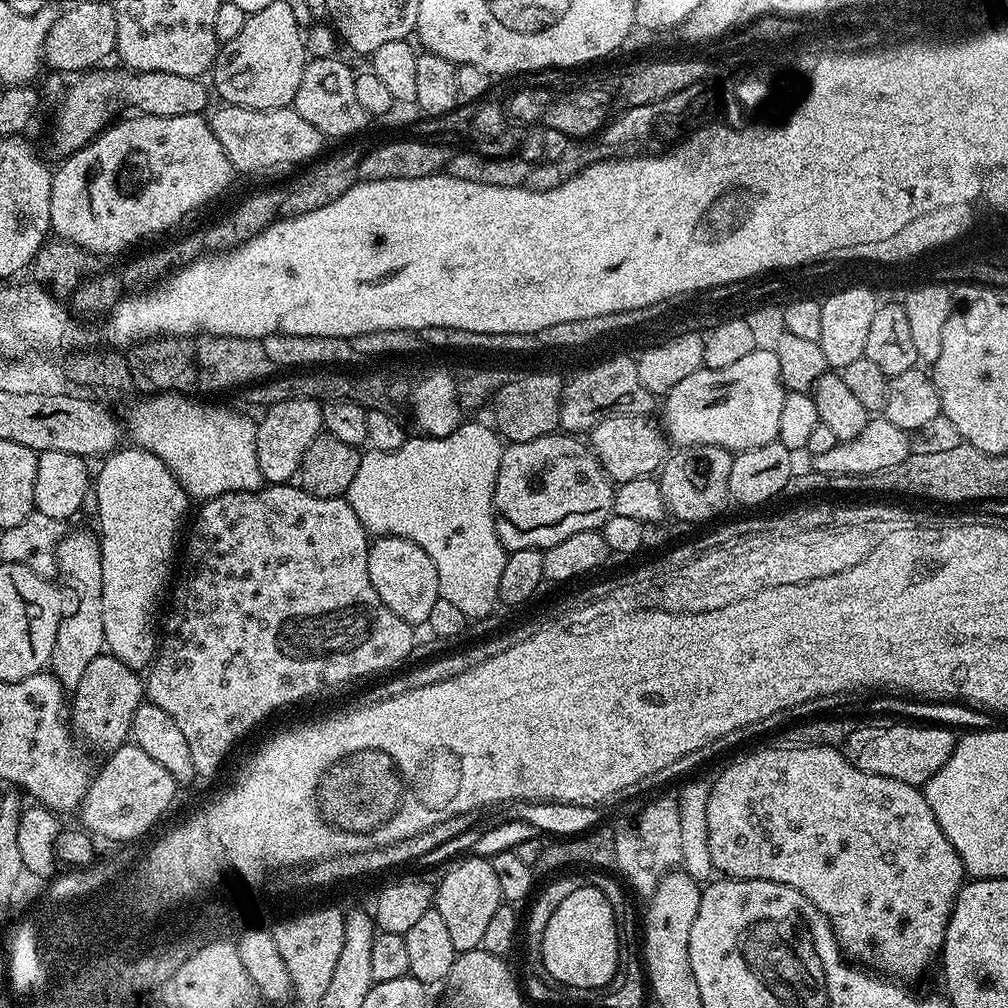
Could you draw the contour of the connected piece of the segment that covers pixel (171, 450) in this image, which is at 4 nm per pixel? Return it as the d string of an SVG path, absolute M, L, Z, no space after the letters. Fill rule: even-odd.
M162 392L159 394L149 395L147 398L140 398L140 401L133 406L128 412L128 424L126 420L126 432L132 435L131 443L138 448L144 448L148 452L154 453L158 458L162 458L162 462L166 462L166 466L178 478L178 482L184 491L188 493L193 501L203 502L213 500L215 496L221 496L227 492L254 492L257 488L265 483L262 474L258 470L258 458L256 457L256 426L257 421L251 420L248 416L243 416L240 412L231 412L228 408L215 408L212 404L203 404L200 400L188 400L187 395L179 392Z

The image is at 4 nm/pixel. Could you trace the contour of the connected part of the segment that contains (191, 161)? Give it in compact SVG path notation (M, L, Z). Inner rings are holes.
M132 114L129 120L117 119L86 147L71 153L60 169L52 172L50 190L51 231L61 240L76 244L88 254L112 256L131 244L172 228L183 216L216 200L234 177L226 150L214 138L211 123L199 116L145 116Z

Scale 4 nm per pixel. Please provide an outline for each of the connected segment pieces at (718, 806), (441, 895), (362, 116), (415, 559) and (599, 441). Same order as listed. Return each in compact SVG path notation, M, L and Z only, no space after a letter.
M826 746L788 748L760 748L741 760L736 760L716 781L711 781L709 801L706 803L706 830L709 842L706 845L708 860L717 868L721 877L730 880L769 880L798 890L832 924L832 932L840 943L840 951L849 961L863 966L876 974L895 978L900 982L912 982L932 963L937 963L944 946L948 919L960 887L966 882L964 864L952 843L942 834L942 828L934 818L934 812L926 802L923 791L917 785L898 782L894 778L882 778L878 774L866 774L853 768L840 748Z
M471 856L453 863L453 868L441 878L440 884L438 880L434 888L434 911L442 914L450 942L456 947L457 953L480 948L482 934L486 934L486 926L490 918L494 918L494 910L498 910L502 903L491 859Z
M335 55L309 59L304 66L302 82L298 82L298 94L294 94L291 103L299 116L329 141L356 136L370 124L370 118L366 110L362 110L354 91L354 68L336 59Z
M382 536L371 541L368 550L368 573L378 598L398 614L407 624L413 626L427 625L430 610L434 602L441 599L438 586L438 570L430 562L430 554L414 542L402 539L401 536Z
M611 416L592 428L590 447L604 467L605 474L617 485L659 473L669 455L670 444L665 433L650 421L648 416Z

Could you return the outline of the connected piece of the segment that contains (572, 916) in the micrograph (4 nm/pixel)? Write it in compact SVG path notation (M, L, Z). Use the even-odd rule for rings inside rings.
M583 886L567 895L554 914L550 915L550 922L546 922L545 933L542 934L540 962L545 973L557 984L565 989L601 988L614 978L616 966L620 963L620 939L616 933L618 927L618 912L612 909L608 896L600 888Z

